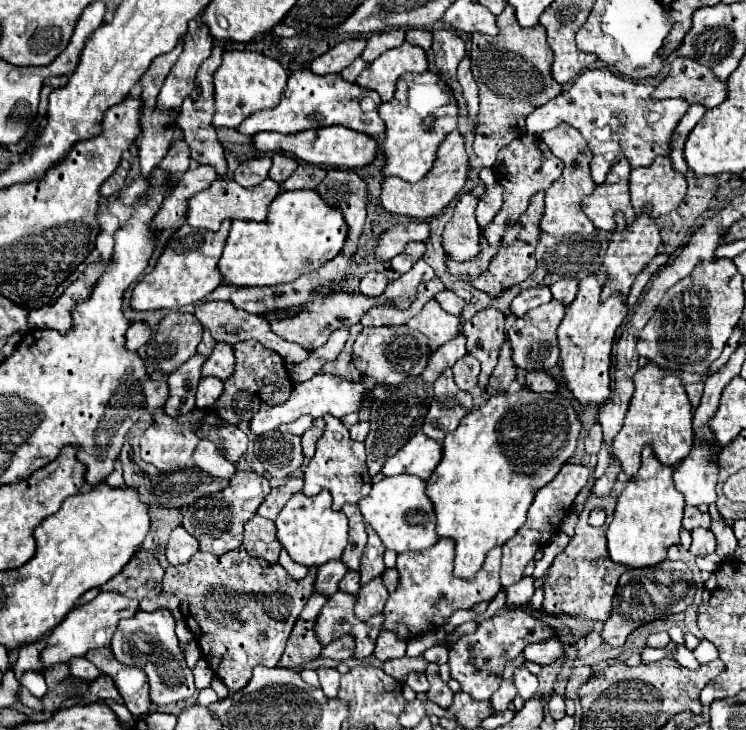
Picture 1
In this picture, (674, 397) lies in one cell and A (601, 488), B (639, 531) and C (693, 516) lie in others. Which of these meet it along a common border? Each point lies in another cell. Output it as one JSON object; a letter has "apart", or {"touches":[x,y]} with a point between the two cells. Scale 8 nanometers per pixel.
{"A":{"touches":[618,460]},"B":{"touches":[654,455]},"C":"apart"}

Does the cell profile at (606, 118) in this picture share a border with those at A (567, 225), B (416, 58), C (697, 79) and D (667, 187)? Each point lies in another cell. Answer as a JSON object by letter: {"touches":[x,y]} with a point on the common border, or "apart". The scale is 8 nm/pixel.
{"A":{"touches":[582,137]},"B":"apart","C":{"touches":[672,98]},"D":{"touches":[652,162]}}

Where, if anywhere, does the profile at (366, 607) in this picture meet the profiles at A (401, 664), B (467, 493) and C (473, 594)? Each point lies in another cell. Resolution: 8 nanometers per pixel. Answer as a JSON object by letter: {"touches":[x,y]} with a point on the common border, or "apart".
{"A":"apart","B":"apart","C":{"touches":[385,603]}}

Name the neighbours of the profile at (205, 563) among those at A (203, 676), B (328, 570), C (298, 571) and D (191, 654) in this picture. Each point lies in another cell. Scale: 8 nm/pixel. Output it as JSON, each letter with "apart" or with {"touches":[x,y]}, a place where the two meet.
{"A":{"touches":[208,664]},"B":{"touches":[315,579]},"C":{"touches":[291,575]},"D":{"touches":[198,646]}}

